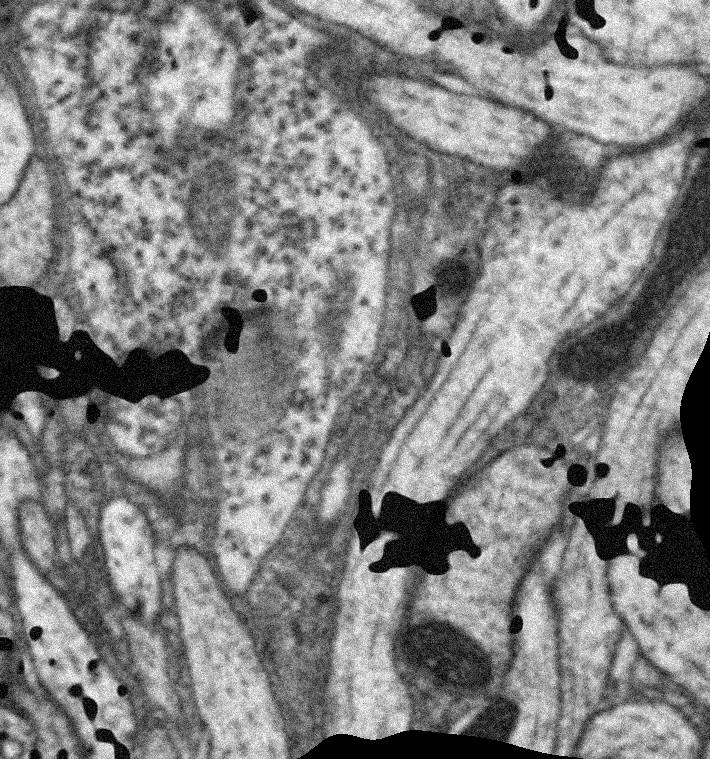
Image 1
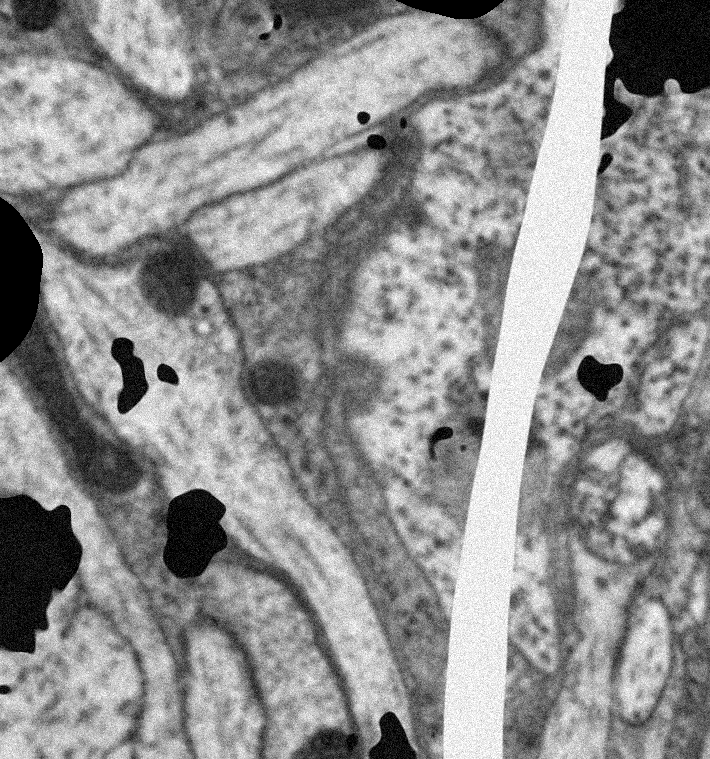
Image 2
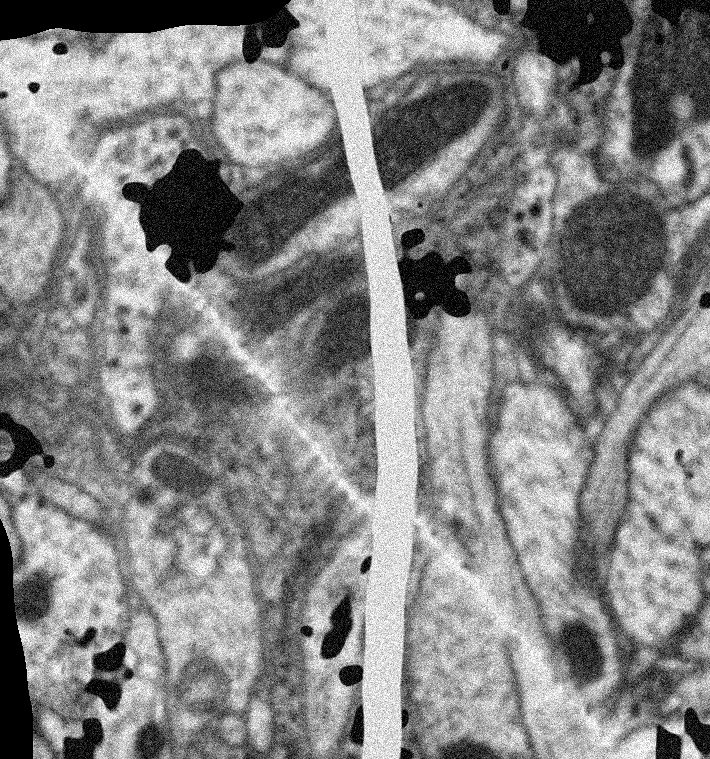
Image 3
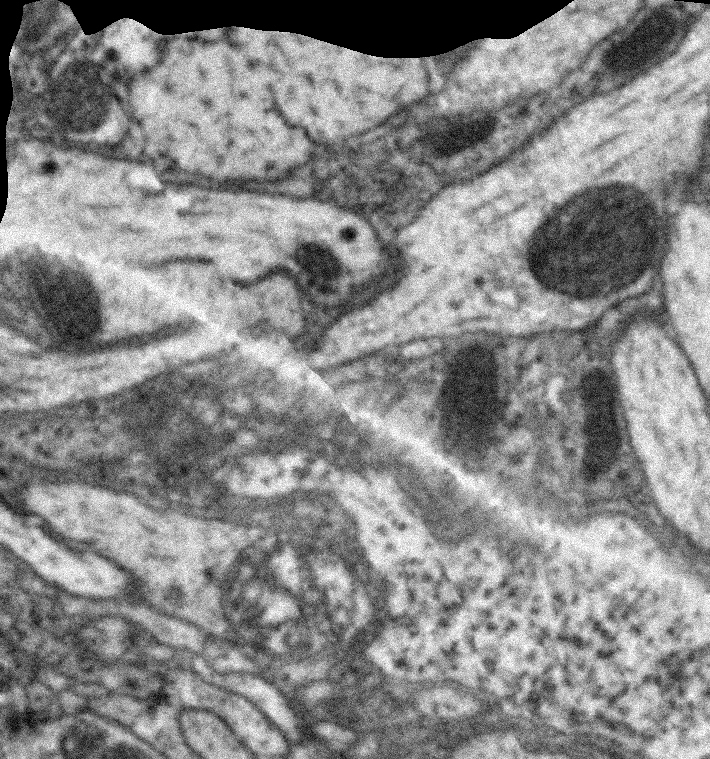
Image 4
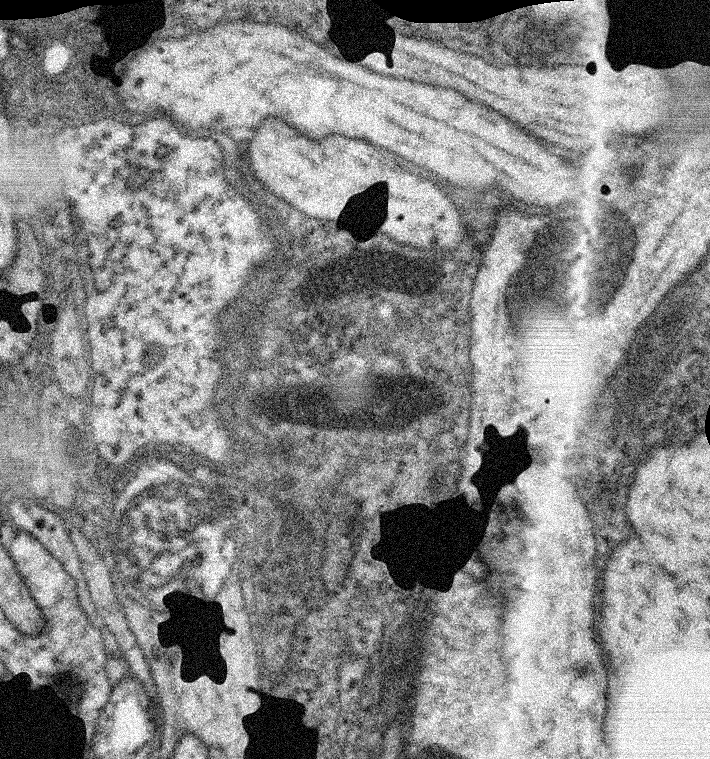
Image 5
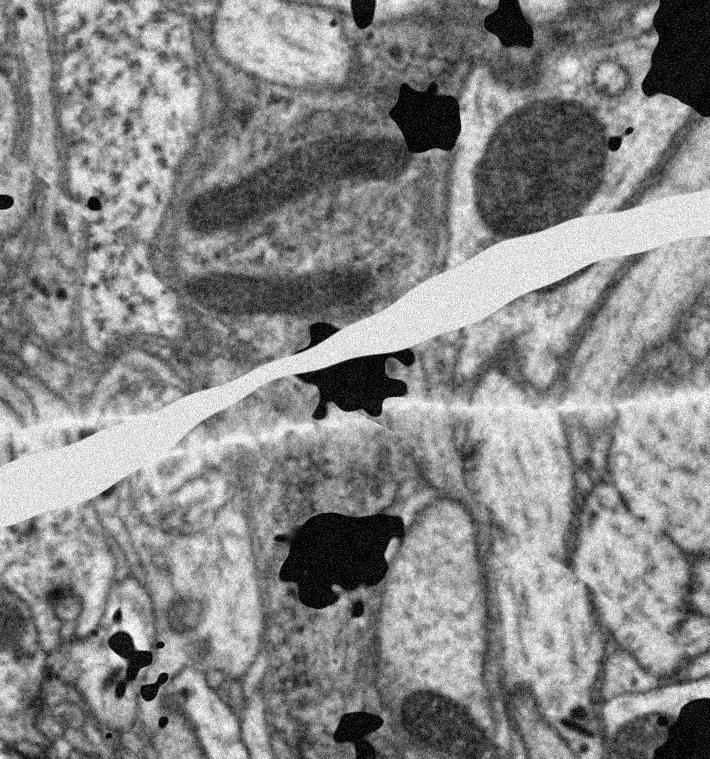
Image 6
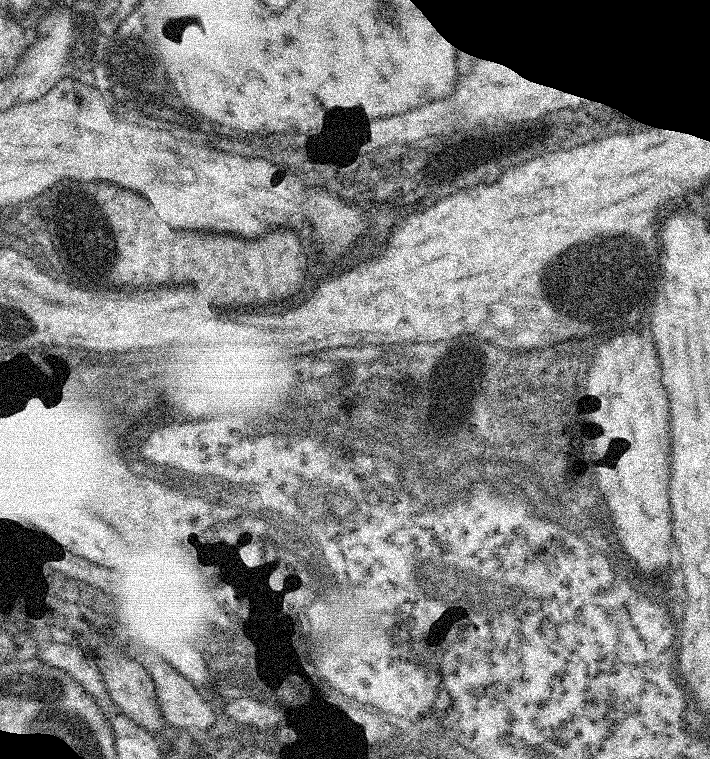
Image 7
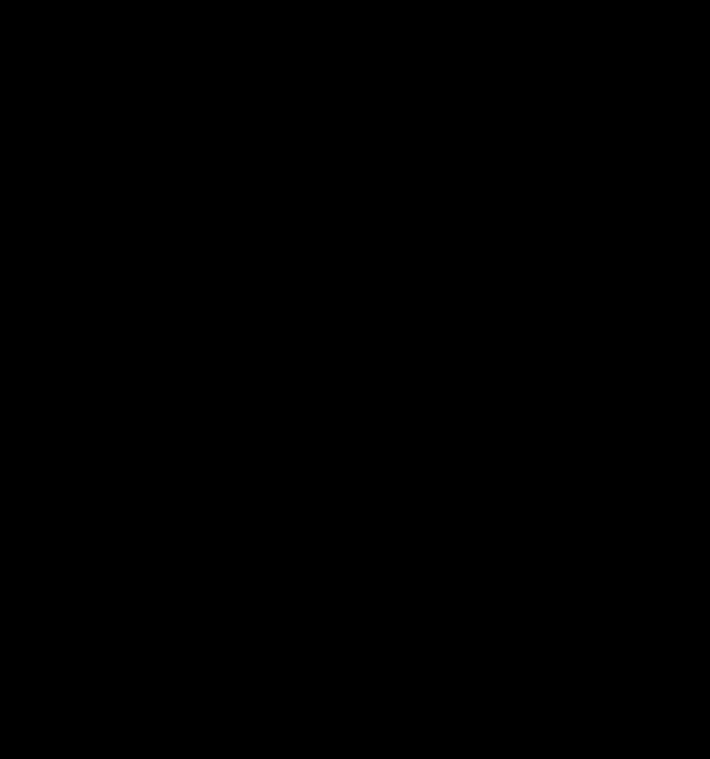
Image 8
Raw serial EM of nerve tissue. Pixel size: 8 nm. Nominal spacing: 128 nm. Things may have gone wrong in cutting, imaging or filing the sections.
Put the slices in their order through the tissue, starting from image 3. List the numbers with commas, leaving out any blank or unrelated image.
3, 6, 5, 4, 7, 2, 1

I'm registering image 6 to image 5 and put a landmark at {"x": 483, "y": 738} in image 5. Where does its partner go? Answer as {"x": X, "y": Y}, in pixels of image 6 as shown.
{"x": 478, "y": 679}

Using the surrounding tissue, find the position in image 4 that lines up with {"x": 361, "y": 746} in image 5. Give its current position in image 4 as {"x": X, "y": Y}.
{"x": 97, "y": 399}

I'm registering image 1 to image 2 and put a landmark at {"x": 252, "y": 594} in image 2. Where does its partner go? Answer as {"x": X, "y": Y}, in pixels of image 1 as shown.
{"x": 491, "y": 483}

